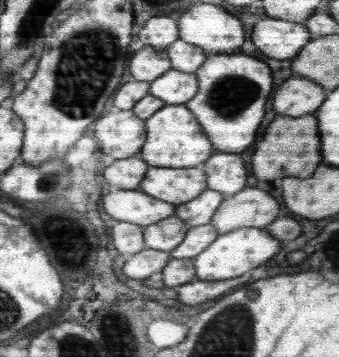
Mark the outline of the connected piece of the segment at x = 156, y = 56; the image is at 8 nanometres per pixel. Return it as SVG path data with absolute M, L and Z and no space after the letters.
M150 46L143 47L143 50L128 60L129 74L138 82L151 83L172 69L167 51L159 51Z

